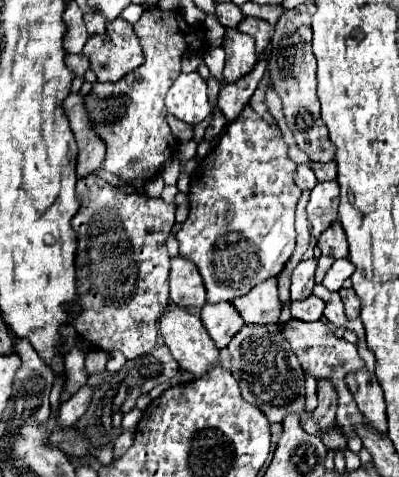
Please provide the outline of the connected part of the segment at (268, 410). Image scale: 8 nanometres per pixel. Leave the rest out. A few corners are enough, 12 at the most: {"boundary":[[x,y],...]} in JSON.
{"boundary":[[275,325],[229,343],[243,399],[271,423],[299,413],[329,449],[347,439],[305,411],[305,373]]}

